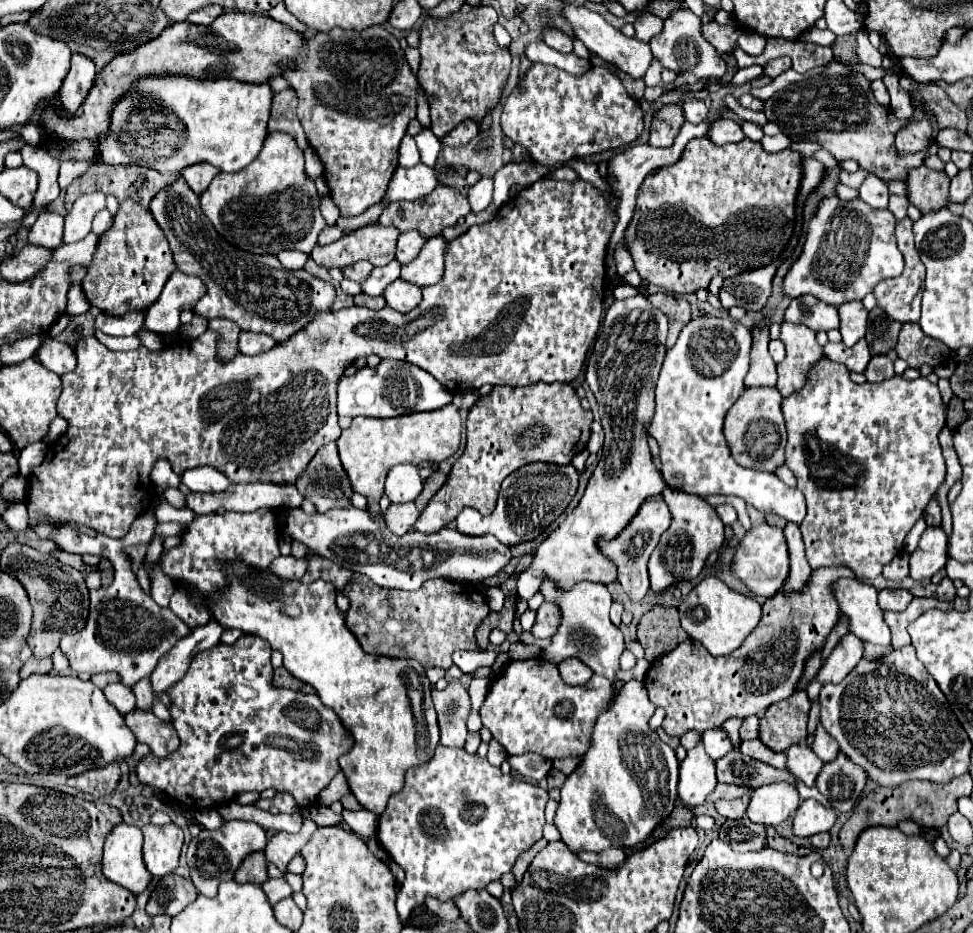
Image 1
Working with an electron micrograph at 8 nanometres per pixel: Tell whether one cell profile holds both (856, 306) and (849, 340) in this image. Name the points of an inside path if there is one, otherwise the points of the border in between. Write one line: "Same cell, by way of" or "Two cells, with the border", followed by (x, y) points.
Same cell, by way of (845, 323)

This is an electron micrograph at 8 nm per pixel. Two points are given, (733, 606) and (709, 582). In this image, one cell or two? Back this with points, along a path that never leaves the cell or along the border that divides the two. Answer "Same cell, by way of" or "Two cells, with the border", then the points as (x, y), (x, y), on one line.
Same cell, by way of (723, 592)

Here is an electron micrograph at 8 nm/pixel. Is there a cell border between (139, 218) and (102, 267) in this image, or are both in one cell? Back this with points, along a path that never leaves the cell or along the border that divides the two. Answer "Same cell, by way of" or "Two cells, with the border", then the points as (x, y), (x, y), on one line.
Same cell, by way of (144, 220), (139, 261), (121, 260)

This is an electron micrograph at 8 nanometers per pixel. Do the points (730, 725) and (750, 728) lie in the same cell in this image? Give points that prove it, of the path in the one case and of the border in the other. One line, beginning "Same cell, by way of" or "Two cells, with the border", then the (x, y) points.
Two cells, with the border (741, 741), (739, 729), (742, 726), (742, 723), (744, 722), (745, 718)

